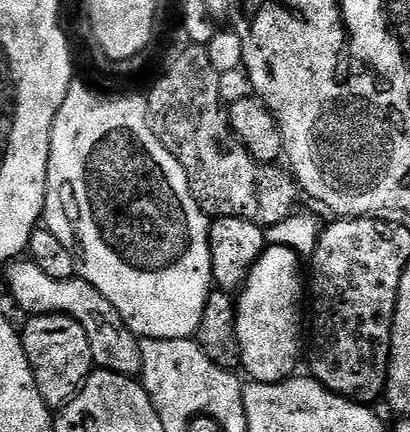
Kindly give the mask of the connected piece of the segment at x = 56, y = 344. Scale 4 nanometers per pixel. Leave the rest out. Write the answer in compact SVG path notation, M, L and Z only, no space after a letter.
M60 314L35 316L28 322L30 324L21 332L21 342L25 345L29 365L33 368L45 403L50 409L60 410L81 391L85 379L94 371L87 330L83 330L83 326L75 322L75 318Z

